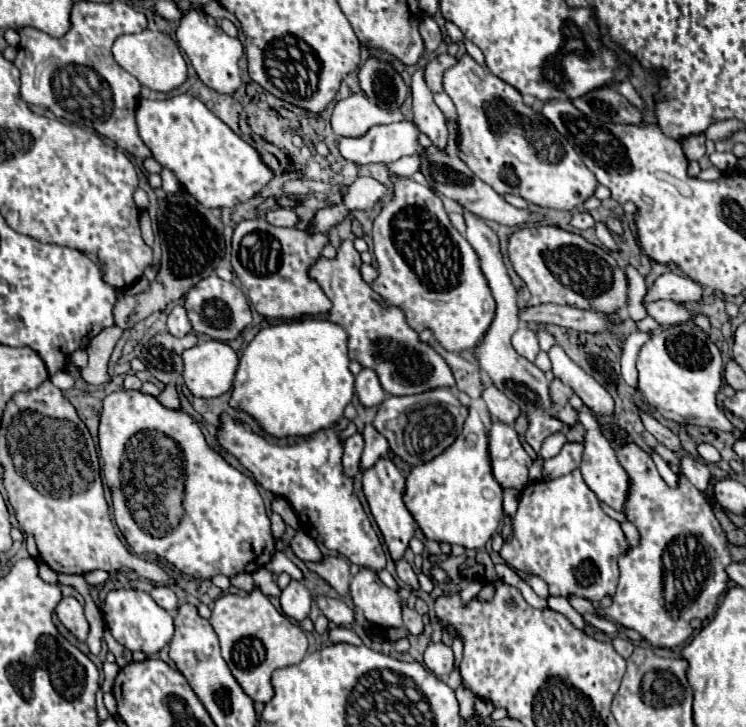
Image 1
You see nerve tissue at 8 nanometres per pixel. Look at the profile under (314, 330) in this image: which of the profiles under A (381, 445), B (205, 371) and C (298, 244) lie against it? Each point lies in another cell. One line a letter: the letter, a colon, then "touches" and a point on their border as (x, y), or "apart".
A: apart
B: touches (235, 372)
C: touches (293, 318)

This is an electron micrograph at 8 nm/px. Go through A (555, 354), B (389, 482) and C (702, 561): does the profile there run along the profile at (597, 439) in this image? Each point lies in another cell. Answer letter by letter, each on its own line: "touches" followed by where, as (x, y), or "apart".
A: touches (593, 413)
B: apart
C: touches (618, 462)

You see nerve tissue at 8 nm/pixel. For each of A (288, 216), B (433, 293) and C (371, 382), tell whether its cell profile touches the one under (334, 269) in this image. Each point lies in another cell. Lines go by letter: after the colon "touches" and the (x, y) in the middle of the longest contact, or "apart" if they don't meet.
A: apart
B: touches (401, 311)
C: touches (377, 377)

